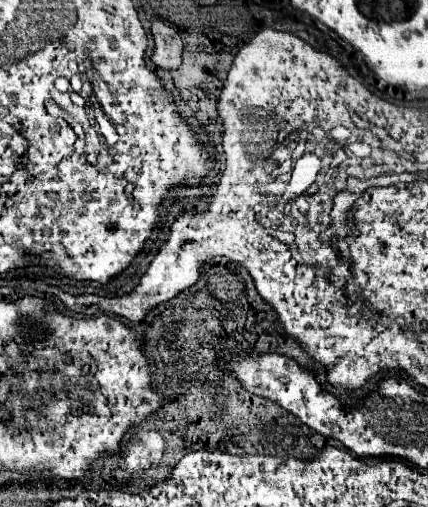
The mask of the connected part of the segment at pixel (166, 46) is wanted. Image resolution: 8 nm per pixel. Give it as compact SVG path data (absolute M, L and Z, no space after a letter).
M154 20L150 26L152 38L154 38L154 52L152 62L166 70L176 70L182 64L182 40L180 34L164 24L162 20Z

